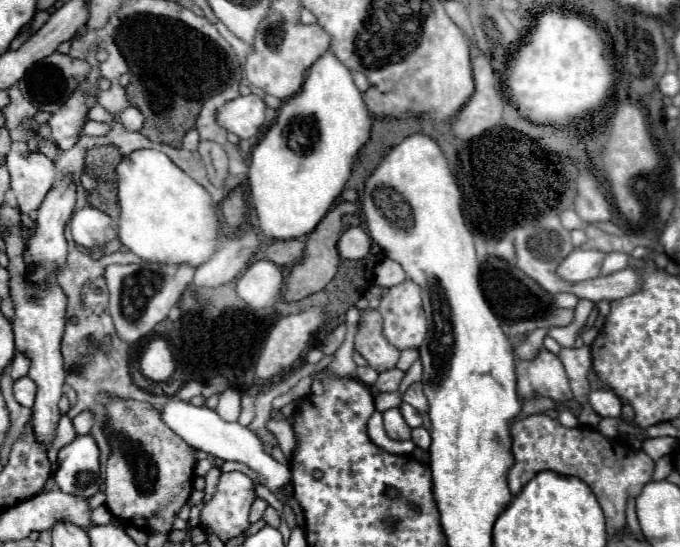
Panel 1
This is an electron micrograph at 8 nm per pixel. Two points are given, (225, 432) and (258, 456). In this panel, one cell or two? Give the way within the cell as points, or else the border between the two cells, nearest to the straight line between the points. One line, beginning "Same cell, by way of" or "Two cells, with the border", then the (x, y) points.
Same cell, by way of (242, 442)

